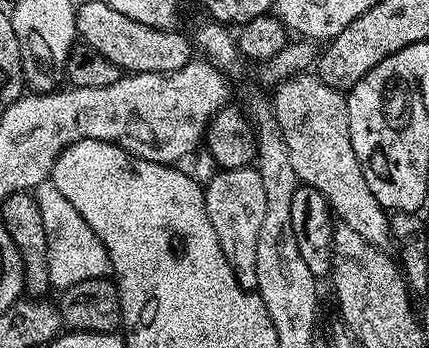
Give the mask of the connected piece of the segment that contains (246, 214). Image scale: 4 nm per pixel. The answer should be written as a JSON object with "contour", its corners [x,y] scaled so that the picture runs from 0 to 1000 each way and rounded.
{"contour":[[[587,474],[545,489],[508,486],[476,549],[492,655],[501,655],[501,678],[510,678],[510,713],[520,713],[520,736],[529,736],[548,782],[548,805],[557,805],[569,833],[597,836],[604,655],[613,647],[613,609],[622,609],[622,552],[604,494]]]}

